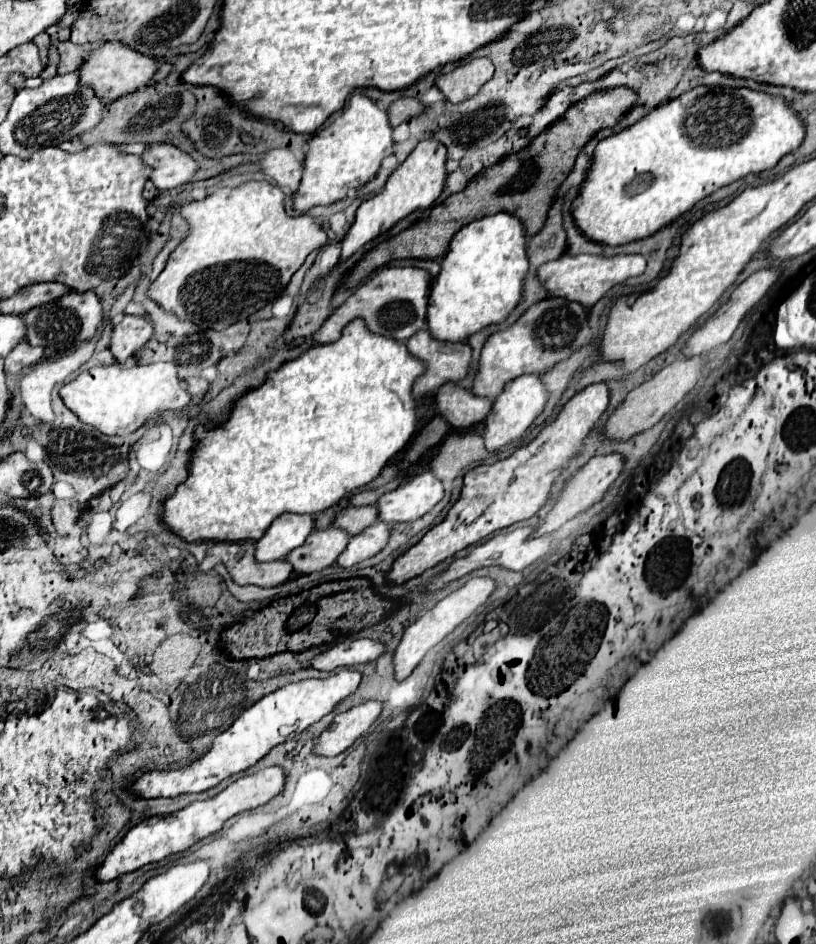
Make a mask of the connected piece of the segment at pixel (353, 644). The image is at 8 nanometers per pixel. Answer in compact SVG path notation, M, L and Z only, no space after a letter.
M346 639L332 645L326 653L312 659L312 667L320 671L334 671L344 665L358 665L376 661L386 653L386 643L374 639Z

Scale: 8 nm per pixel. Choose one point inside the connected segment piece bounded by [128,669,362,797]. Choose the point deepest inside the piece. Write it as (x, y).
(289, 710)

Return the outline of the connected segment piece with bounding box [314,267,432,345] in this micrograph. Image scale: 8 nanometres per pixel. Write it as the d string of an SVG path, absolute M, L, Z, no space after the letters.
M388 267L374 275L370 281L362 283L320 327L314 335L314 341L320 345L334 343L340 339L342 329L356 317L364 317L370 331L404 341L414 335L414 331L424 329L426 325L426 309L430 297L432 275L420 267Z

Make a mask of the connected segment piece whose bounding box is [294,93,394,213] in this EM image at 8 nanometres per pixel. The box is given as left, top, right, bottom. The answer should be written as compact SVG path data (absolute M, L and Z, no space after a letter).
M360 93L350 97L350 105L328 127L318 131L310 143L304 163L304 175L298 191L294 193L294 209L306 213L316 205L332 205L348 195L348 189L366 185L380 169L382 159L392 155L392 127L388 113Z

